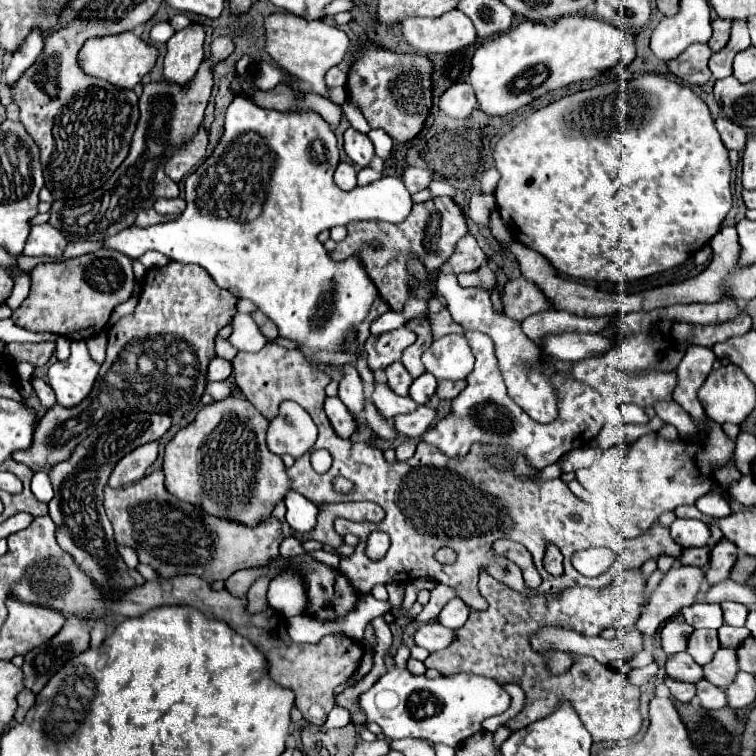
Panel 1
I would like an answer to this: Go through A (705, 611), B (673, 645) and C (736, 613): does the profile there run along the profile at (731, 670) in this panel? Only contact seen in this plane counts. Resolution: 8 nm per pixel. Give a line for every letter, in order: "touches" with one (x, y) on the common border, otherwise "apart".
A: apart
B: apart
C: apart

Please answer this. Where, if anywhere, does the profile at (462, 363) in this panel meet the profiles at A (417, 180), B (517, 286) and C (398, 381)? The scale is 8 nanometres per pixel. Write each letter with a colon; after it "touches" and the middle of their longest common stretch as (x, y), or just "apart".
A: apart
B: apart
C: apart

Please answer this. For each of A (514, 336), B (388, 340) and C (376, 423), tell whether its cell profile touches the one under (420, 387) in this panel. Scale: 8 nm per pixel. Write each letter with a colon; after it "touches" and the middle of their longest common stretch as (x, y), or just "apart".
A: apart
B: apart
C: apart

